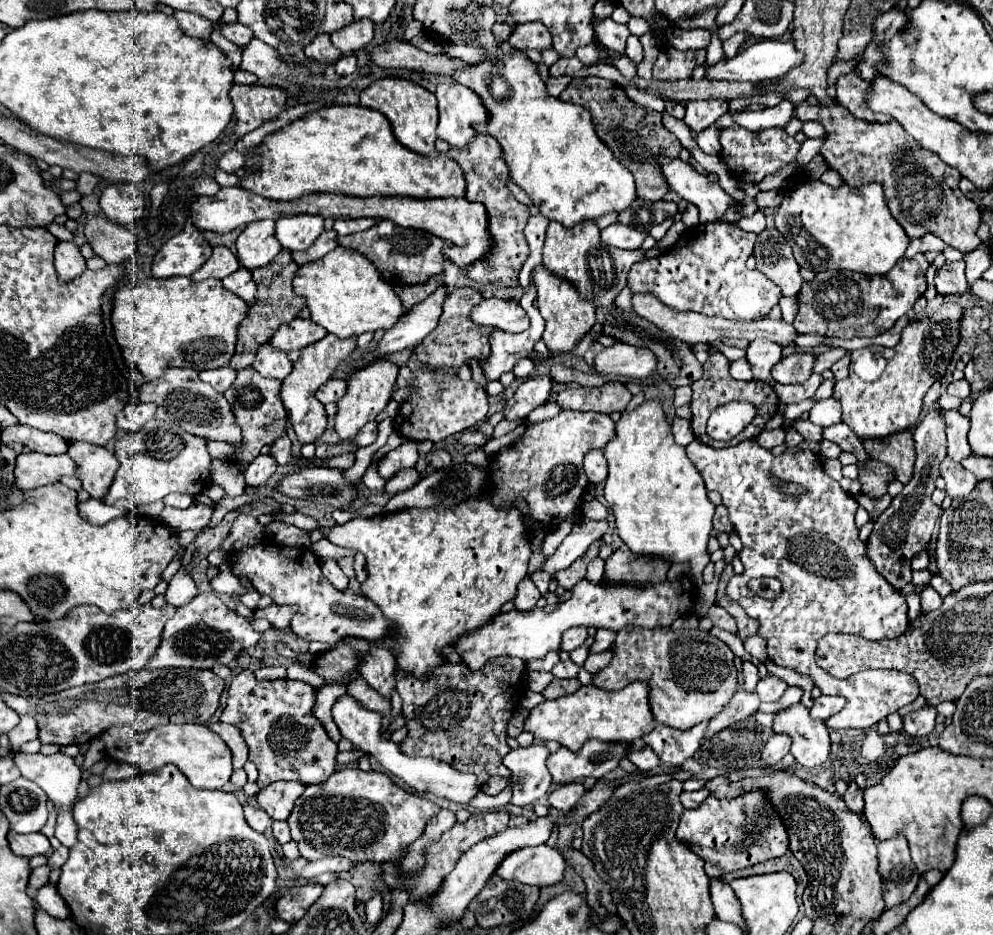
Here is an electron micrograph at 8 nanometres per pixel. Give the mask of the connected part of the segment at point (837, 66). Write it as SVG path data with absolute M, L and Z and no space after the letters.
M850 59L850 61L836 61L830 71L828 71L828 86L836 83L838 75L848 75L850 71L854 71L856 67L856 59Z

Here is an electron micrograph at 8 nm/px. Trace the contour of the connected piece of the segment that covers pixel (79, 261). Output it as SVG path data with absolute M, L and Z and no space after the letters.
M60 241L54 251L54 267L62 281L78 277L86 269L86 259L80 255L80 247L72 241Z

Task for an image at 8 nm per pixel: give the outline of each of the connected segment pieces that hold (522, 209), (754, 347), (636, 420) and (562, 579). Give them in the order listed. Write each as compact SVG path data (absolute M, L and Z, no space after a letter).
M478 135L478 139L474 139L474 143L470 143L470 147L462 147L462 151L458 149L450 149L448 157L452 157L454 161L458 161L458 165L464 171L466 177L466 199L472 201L480 201L486 205L486 211L490 215L490 233L494 235L494 251L478 261L476 265L470 265L466 269L468 277L478 281L478 283L494 283L494 285L514 285L518 271L522 269L524 261L528 259L528 243L526 237L522 233L530 213L528 207L518 203L516 197L510 193L510 189L506 187L512 179L508 175L508 167L502 159L502 149L498 147L496 139L488 139L486 135Z
M756 339L746 349L746 361L752 367L754 379L770 383L772 387L776 385L776 381L772 379L770 369L774 367L774 363L778 363L778 359L782 359L782 347L778 347L776 343L770 343L766 339Z
M646 401L634 411L624 411L622 419L616 423L616 437L606 445L604 455L608 459L608 479L604 487L604 497L608 507L616 517L616 529L620 539L642 557L658 557L670 565L688 563L692 581L702 587L702 571L710 561L708 539L714 529L714 511L716 505L706 497L706 487L696 471L696 467L688 461L684 447L674 443L670 433L670 425L662 407L656 401Z
M604 539L594 541L594 543L590 545L590 549L588 549L588 551L586 551L578 561L574 561L566 571L560 571L560 573L556 575L558 585L564 587L566 591L570 591L574 585L578 585L578 583L584 579L584 575L586 575L586 565L588 565L592 559L598 557L602 545L604 545Z

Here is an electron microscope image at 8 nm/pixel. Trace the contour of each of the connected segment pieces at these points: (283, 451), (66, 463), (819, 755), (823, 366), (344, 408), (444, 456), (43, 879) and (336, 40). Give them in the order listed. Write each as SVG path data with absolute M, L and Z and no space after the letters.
M284 435L284 439L276 439L274 445L272 445L272 451L270 455L276 459L278 465L288 465L292 461L292 455L290 455L290 439Z
M22 453L16 459L16 483L20 489L36 489L48 483L60 481L60 477L76 477L78 465L68 455L44 455L44 453Z
M798 703L774 717L774 733L786 733L792 737L790 753L802 767L822 769L830 759L830 735L824 721L812 719L808 709Z
M828 349L828 351L824 351L824 353L820 353L818 357L816 357L816 365L814 365L814 373L822 373L822 371L826 371L826 369L830 369L840 357L844 357L846 355L846 349Z
M376 361L370 367L358 369L348 379L348 389L346 389L346 395L338 401L338 411L336 411L336 421L334 421L334 429L342 441L352 441L360 433L360 429L370 419L376 419L376 415L388 405L388 401L392 399L392 393L394 393L396 375L398 375L398 367L394 363Z
M438 449L438 451L432 451L430 455L430 467L436 471L436 469L444 469L450 465L450 455L446 449Z
M48 865L36 867L36 869L30 873L30 881L28 881L28 889L30 889L30 893L36 893L42 885L48 883L48 873L50 873L50 867L48 867Z
M370 19L352 23L350 27L344 27L342 31L336 31L332 35L334 47L338 47L342 53L362 51L372 43L372 39L374 39L374 23L370 23Z

